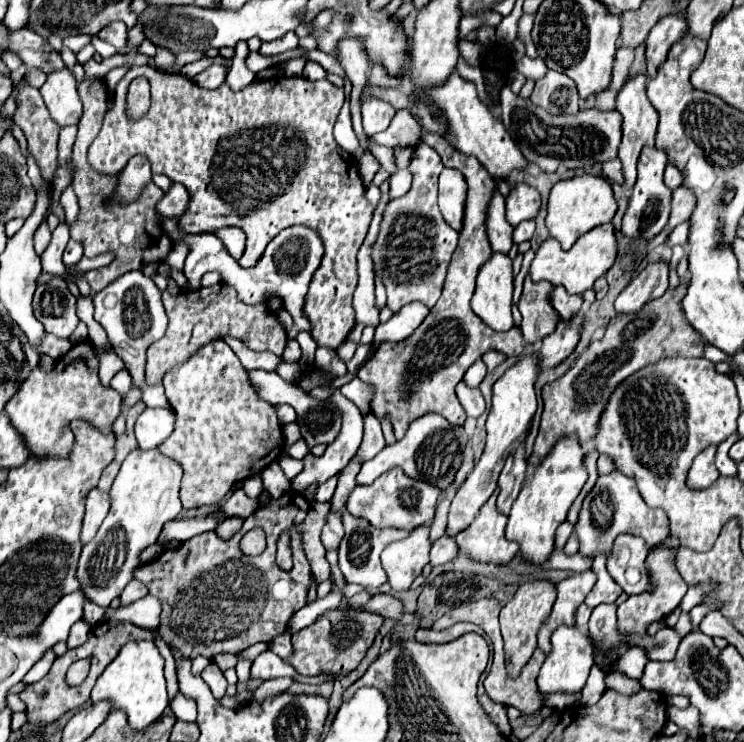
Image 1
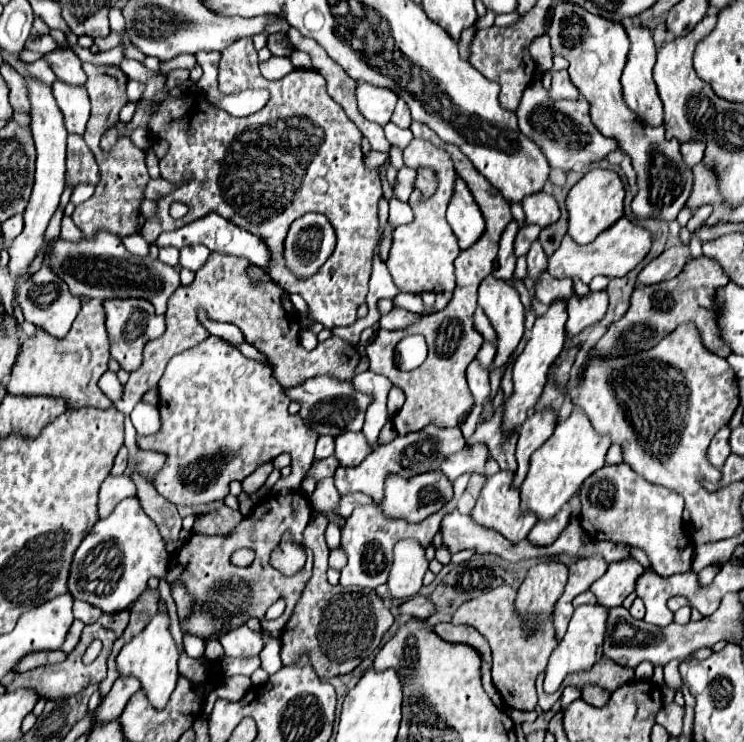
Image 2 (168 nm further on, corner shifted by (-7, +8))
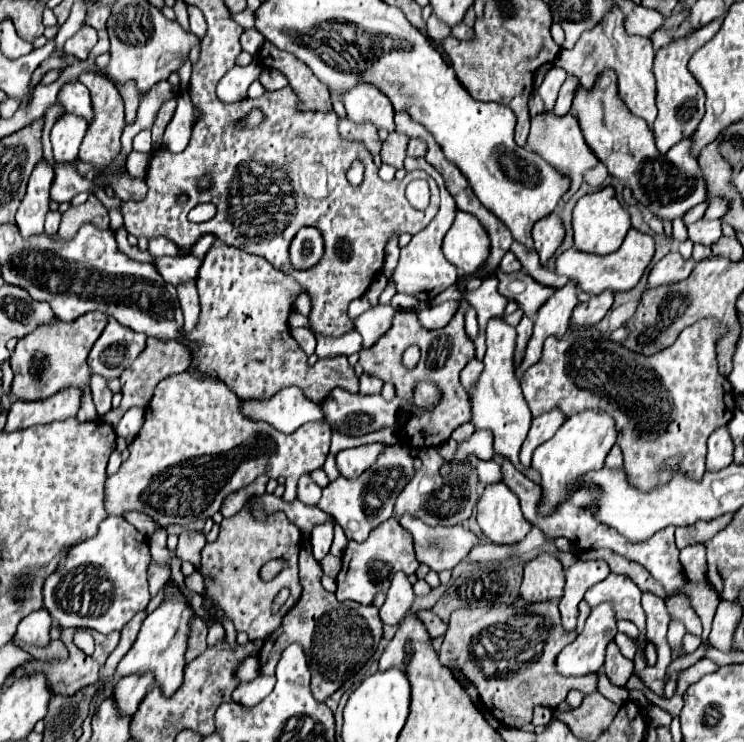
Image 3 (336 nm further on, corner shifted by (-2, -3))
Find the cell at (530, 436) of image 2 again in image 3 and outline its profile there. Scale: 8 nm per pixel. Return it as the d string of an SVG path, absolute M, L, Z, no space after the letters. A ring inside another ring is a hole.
M554 409L546 415L540 415L536 419L532 419L532 427L530 427L530 433L520 449L520 463L528 469L530 467L530 459L532 459L532 453L538 445L542 445L544 441L548 441L556 431L558 427L564 423L564 415Z

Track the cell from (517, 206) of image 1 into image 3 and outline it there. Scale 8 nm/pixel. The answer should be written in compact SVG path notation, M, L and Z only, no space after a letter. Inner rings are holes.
M550 213L534 223L532 237L534 237L534 249L538 251L542 265L546 265L548 257L554 255L554 251L564 239L564 225L554 213Z

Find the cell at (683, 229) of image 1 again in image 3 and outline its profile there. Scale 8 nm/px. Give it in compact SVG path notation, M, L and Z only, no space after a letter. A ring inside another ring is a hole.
M710 199L708 209L704 213L704 219L708 219L708 221L720 219L724 213L726 213L726 203L722 203L722 199Z

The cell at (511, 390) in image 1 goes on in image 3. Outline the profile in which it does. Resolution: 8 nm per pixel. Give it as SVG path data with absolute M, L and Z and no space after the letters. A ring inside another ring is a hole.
M570 281L566 287L558 289L538 311L536 321L534 321L534 333L528 341L526 353L522 363L516 367L516 379L522 379L522 371L526 371L530 365L538 363L542 357L542 345L544 339L554 335L556 339L562 339L562 335L568 329L570 323L570 313L574 305L578 303L576 299L576 285Z

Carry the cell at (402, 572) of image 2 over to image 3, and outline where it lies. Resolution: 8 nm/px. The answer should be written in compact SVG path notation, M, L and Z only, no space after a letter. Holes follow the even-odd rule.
M398 571L392 579L392 585L388 589L388 595L386 595L386 601L384 605L380 607L380 615L382 615L382 623L388 623L388 625L396 625L404 615L406 611L412 607L414 603L414 589L412 589L412 583L408 581L408 575Z

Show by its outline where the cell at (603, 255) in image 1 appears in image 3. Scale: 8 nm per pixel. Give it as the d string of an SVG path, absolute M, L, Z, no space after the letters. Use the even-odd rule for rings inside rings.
M630 229L622 245L610 253L610 255L590 255L590 253L580 253L578 249L568 249L556 259L556 275L566 275L578 283L578 287L588 293L588 295L598 295L606 289L610 291L628 291L632 289L644 269L648 267L650 259L654 255L654 239L646 233L640 233L636 229Z

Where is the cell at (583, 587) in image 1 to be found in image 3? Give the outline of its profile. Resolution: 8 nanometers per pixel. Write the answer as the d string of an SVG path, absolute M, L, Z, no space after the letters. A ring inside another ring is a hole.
M576 561L566 571L566 587L564 597L560 599L560 613L562 613L562 627L566 631L574 631L576 627L576 615L578 615L578 603L582 601L584 593L606 579L610 573L606 561Z

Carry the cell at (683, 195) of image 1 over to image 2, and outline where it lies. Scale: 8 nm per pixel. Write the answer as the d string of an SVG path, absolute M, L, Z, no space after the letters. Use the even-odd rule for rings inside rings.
M699 162L693 168L693 174L695 174L695 182L693 182L693 192L687 200L687 206L691 210L697 210L703 204L713 204L713 206L723 204L723 196L719 192L719 180L715 172L711 172L711 168Z

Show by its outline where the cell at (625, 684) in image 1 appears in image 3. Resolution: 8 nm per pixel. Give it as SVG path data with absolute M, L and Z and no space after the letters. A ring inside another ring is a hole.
M536 705L534 707L534 719L532 723L534 725L548 725L554 717L554 709L552 707L542 707L542 705Z

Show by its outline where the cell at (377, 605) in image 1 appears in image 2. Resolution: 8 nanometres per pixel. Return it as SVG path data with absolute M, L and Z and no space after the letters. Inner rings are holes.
M415 596L415 598L407 600L405 604L401 604L399 606L399 612L401 614L407 614L407 616L415 616L415 618L425 620L425 618L429 618L429 616L435 614L435 606L433 606L433 602L429 598Z

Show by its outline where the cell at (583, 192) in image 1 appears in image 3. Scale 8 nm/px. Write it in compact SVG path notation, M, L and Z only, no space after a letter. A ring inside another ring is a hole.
M604 187L596 193L588 193L578 199L572 211L572 227L574 227L574 247L592 255L606 255L620 247L626 231L630 229L630 215L620 207L614 197L612 187Z

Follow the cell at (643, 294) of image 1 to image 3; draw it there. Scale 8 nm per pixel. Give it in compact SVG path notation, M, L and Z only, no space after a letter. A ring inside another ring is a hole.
M670 251L666 257L662 257L648 275L648 287L660 287L660 285L674 285L684 281L694 269L694 261L684 261L678 251Z

